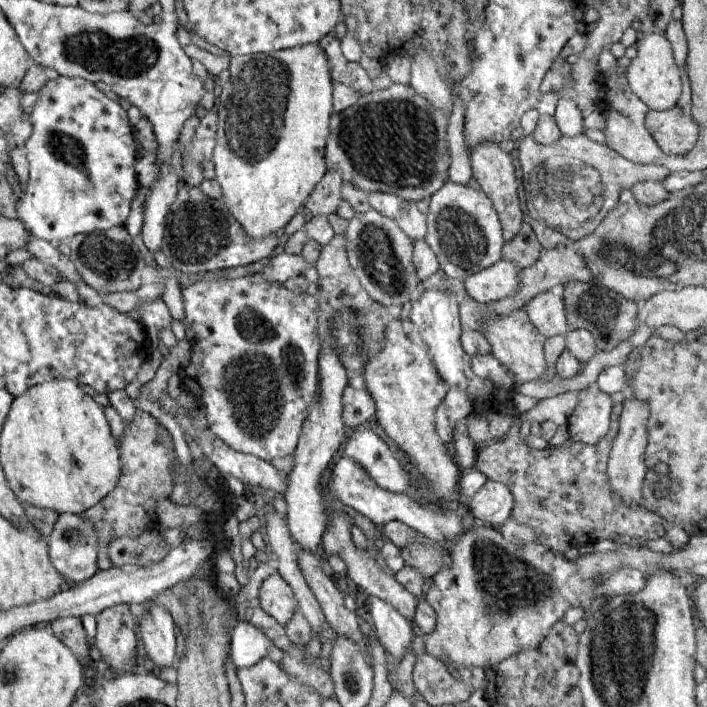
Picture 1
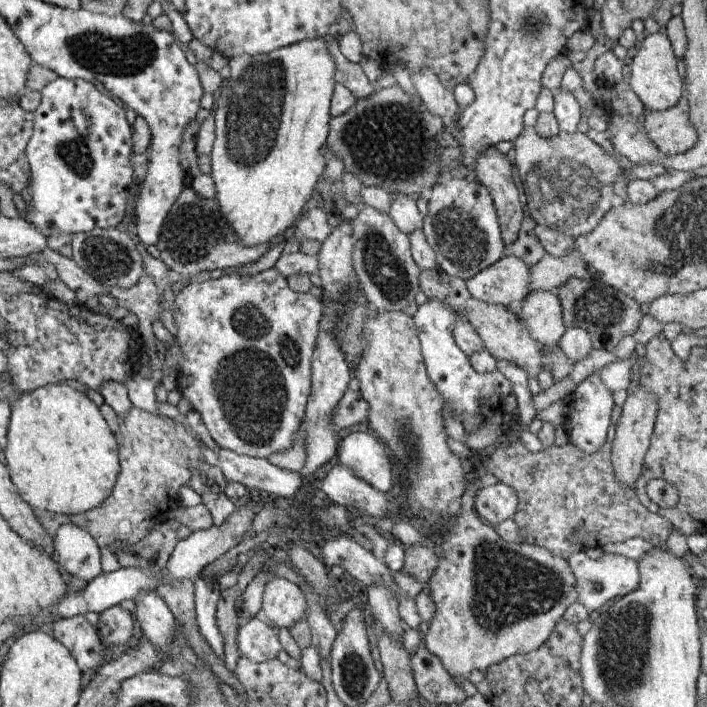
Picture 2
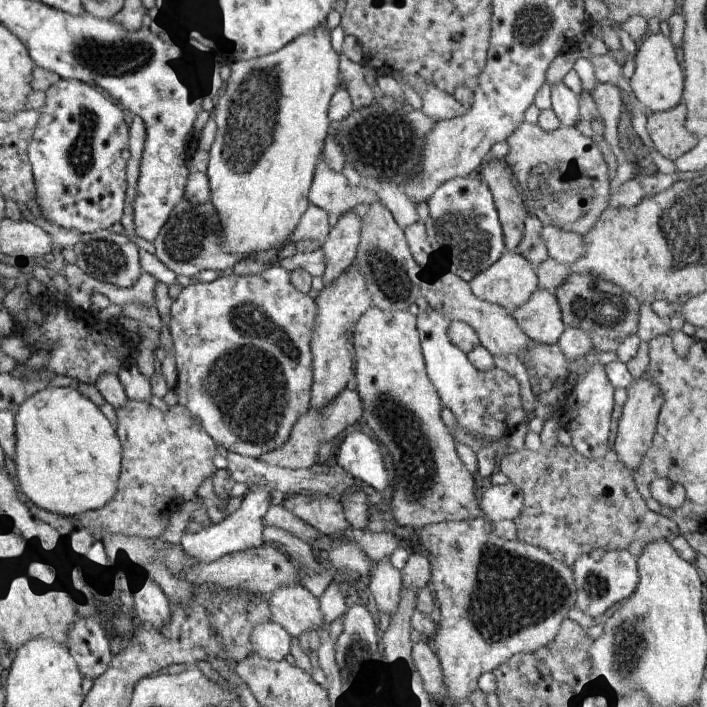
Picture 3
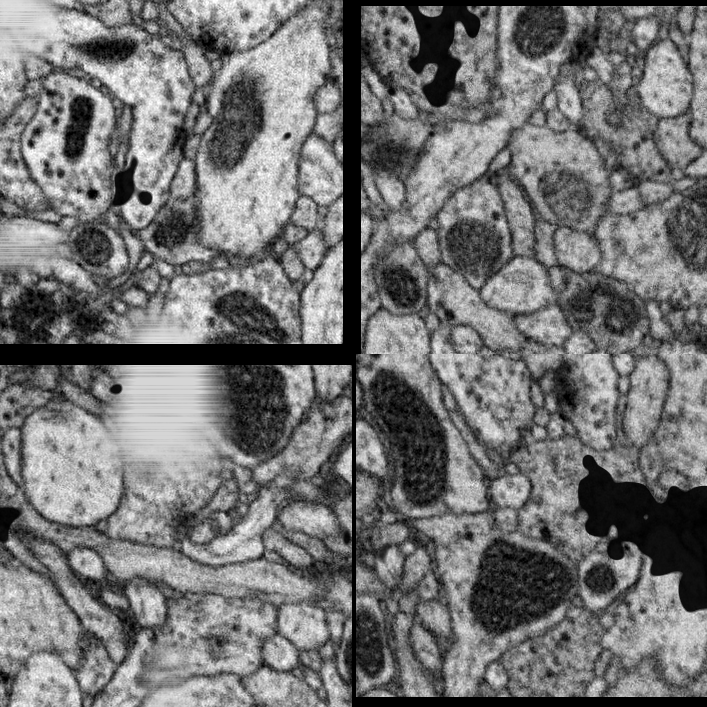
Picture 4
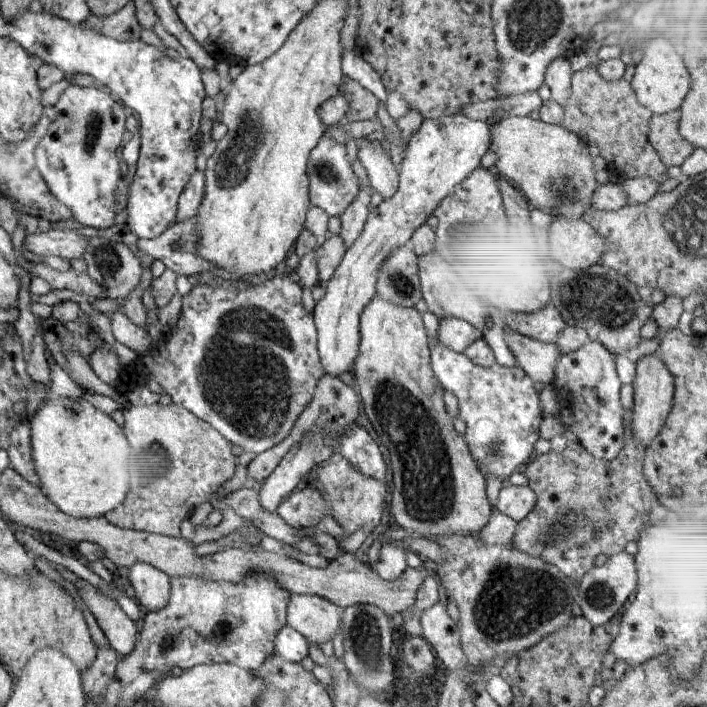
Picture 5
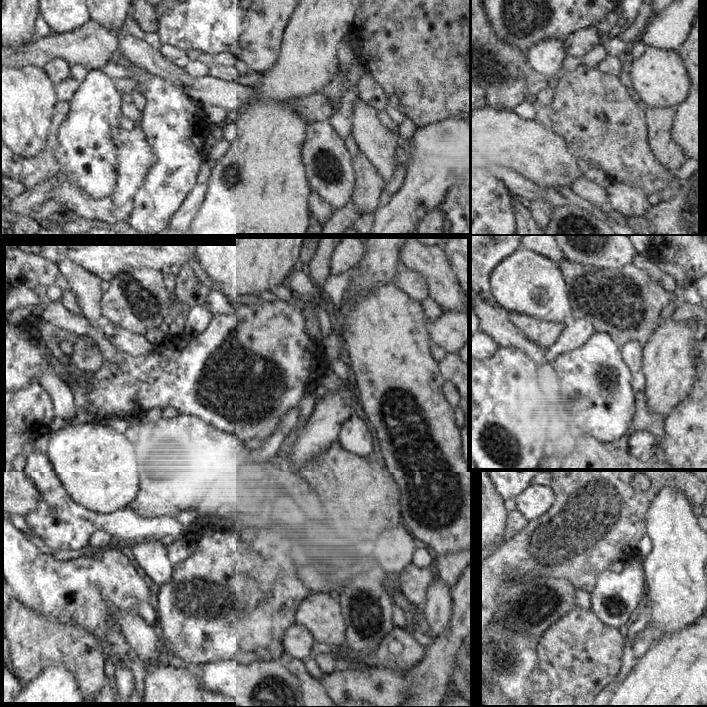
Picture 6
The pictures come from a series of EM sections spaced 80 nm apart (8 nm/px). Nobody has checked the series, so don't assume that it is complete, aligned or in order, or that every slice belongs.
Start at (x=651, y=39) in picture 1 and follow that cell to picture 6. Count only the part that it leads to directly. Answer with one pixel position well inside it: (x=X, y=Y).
(x=659, y=77)

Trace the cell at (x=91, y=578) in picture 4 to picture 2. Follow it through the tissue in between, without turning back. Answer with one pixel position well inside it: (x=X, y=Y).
(x=77, y=553)

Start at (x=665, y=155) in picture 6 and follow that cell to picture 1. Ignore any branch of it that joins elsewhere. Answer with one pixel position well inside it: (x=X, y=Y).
(x=674, y=131)

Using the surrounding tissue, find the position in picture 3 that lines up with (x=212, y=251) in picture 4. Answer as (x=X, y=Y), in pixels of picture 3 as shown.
(x=223, y=261)

